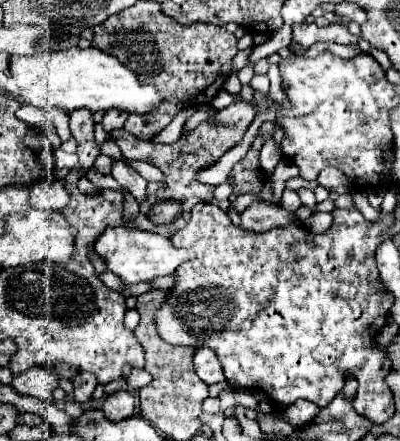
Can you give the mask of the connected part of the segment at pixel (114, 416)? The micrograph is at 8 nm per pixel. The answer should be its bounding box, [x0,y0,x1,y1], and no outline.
[102,390,136,422]

